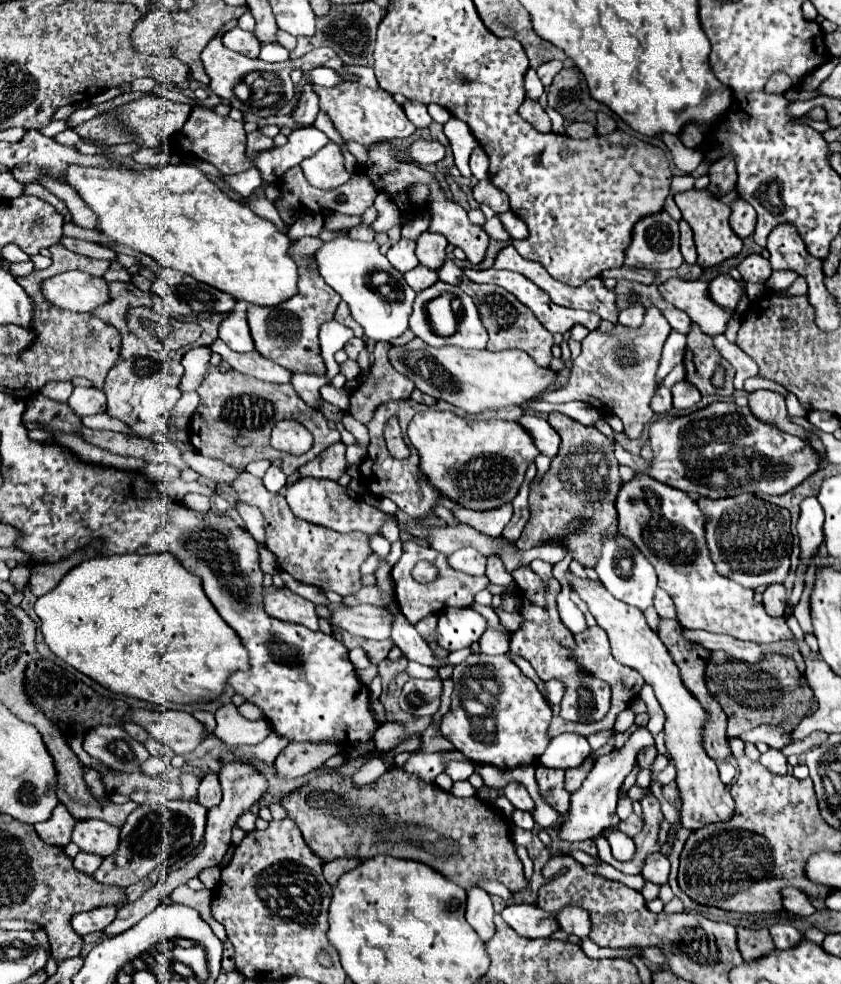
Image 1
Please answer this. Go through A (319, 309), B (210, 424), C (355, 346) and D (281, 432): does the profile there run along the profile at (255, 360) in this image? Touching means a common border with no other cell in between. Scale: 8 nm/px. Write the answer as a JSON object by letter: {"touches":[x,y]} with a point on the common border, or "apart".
{"A":{"touches":[274,361]},"B":{"touches":[259,379]},"C":"apart","D":"apart"}

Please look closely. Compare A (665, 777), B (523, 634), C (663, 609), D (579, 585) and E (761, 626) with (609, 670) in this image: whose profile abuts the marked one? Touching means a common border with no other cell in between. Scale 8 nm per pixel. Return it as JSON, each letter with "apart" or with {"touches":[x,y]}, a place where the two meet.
{"A":"apart","B":{"touches":[594,675]},"C":"apart","D":{"touches":[616,658]},"E":"apart"}

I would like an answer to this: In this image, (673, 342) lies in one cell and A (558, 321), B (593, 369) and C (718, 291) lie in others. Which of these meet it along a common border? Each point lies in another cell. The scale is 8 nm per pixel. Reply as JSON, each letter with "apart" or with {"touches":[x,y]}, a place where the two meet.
{"A":"apart","B":{"touches":[661,357]},"C":"apart"}

